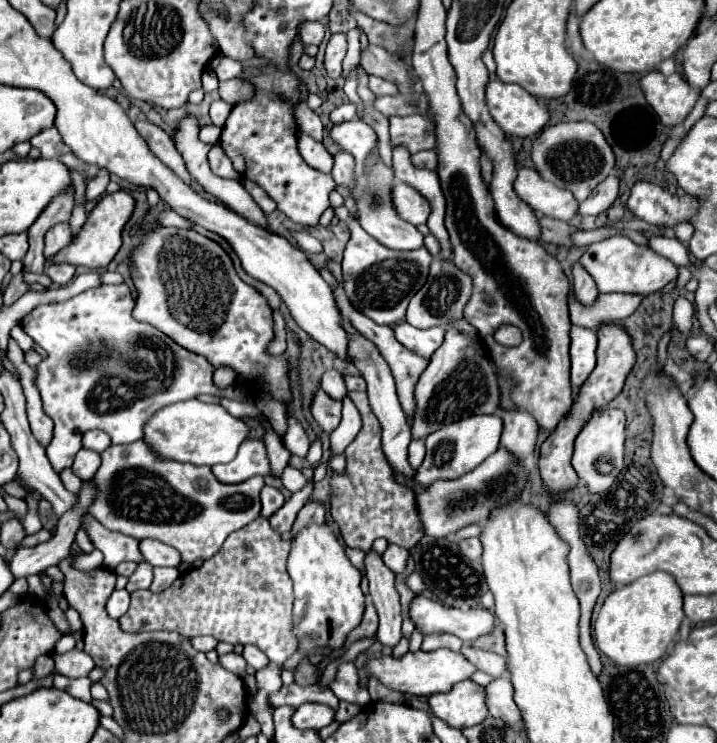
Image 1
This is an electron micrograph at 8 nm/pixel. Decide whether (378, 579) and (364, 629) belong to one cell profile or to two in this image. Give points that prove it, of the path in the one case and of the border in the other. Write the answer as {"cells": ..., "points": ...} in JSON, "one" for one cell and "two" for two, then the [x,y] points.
{"cells":"two","points":[[367,598],[370,598],[373,601],[374,607],[376,608],[378,614],[378,630],[375,636]]}

